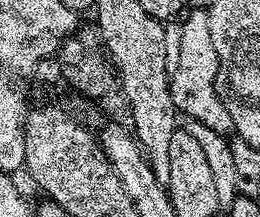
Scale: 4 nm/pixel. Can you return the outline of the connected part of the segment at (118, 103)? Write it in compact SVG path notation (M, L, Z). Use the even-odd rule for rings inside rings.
M78 27L68 38L62 40L59 49L61 61L61 75L67 78L67 84L78 88L103 115L112 123L132 129L133 115L131 106L127 102L127 94L123 90L121 80L117 76L117 70L113 66L109 53L105 50L105 44L101 41L101 33L96 27Z

